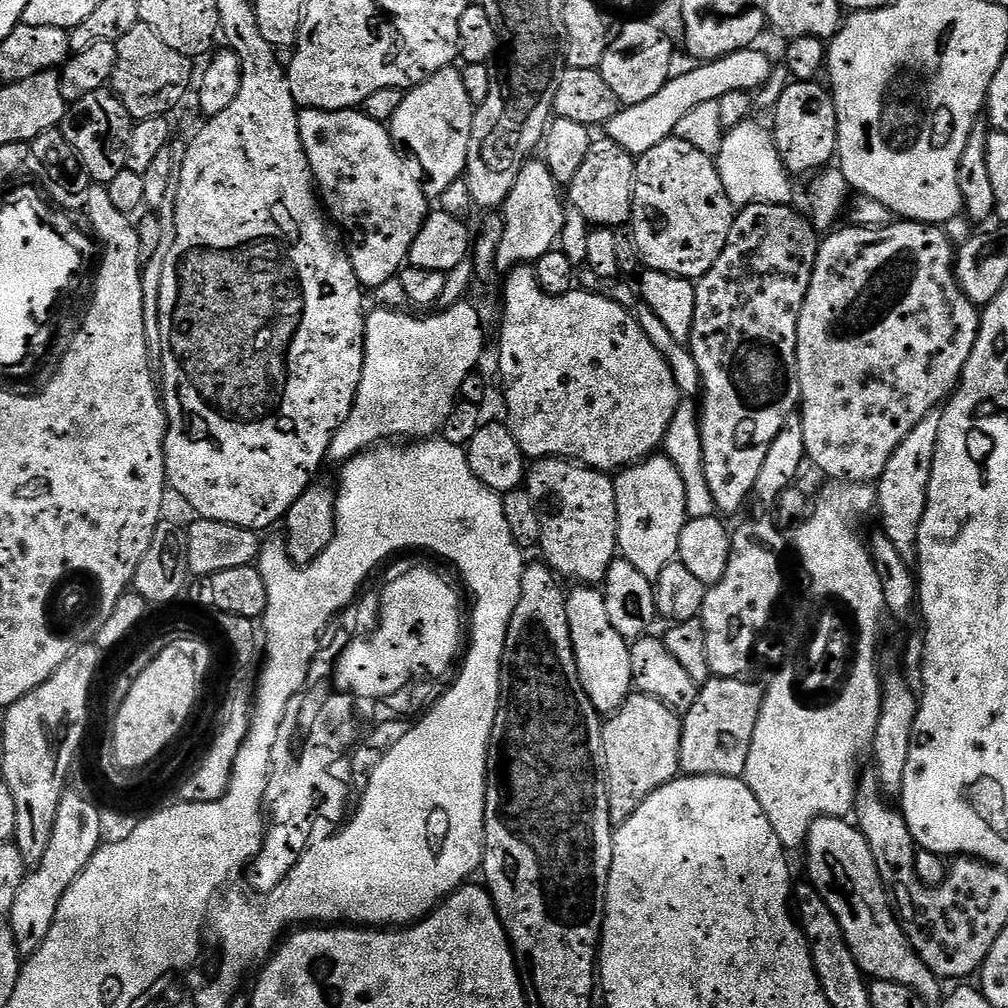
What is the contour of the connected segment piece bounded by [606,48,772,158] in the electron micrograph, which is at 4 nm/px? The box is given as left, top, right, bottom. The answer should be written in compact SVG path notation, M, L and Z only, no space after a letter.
M744 48L741 50L741 52L736 52L737 50L732 50L729 51L728 55L723 56L722 58L718 58L717 60L709 60L707 62L700 62L697 63L695 66L697 68L692 68L689 70L689 72L684 72L679 76L679 74L673 75L669 80L664 83L662 86L662 90L658 90L658 94L654 94L654 98L648 98L646 102L642 104L636 104L633 106L624 106L617 111L616 115L610 117L608 119L607 125L606 125L606 131L608 131L608 136L613 145L615 147L619 148L621 152L633 157L633 158L638 158L642 154L646 154L646 150L654 150L654 146L658 146L663 140L669 139L673 135L673 132L675 130L675 127L678 126L678 122L682 121L682 118L685 118L686 114L689 114L690 111L694 110L695 107L698 107L702 105L702 103L706 102L714 102L714 101L719 101L724 95L728 95L731 92L748 92L748 93L755 93L757 90L755 88L760 88L763 86L764 83L767 82L768 79L771 78L772 76L772 64L770 61L767 60L766 57L763 56L762 53L760 52L755 52L754 49L752 48Z

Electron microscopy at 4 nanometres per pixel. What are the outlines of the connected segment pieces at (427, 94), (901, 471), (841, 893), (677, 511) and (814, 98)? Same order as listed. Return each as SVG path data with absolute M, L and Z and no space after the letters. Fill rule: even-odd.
M455 67L444 68L429 80L404 92L402 106L398 106L390 121L390 131L393 141L401 149L409 148L413 158L420 163L429 197L439 198L455 180L465 175L473 115L474 106L470 102L470 96L466 94L460 72Z
M930 415L927 419L920 422L918 426L910 432L908 437L905 438L902 446L898 446L898 450L894 450L894 454L886 462L886 470L875 485L878 513L880 512L880 520L884 523L881 524L882 531L886 534L886 538L890 538L890 542L894 542L894 547L898 549L898 554L902 554L902 558L909 566L917 563L918 530L922 526L922 518L926 514L928 487L930 486L930 474L934 470L934 454L938 446L939 429L939 415Z
M823 816L818 818L810 826L808 831L808 839L806 841L806 853L808 852L808 876L807 879L810 881L813 888L818 890L818 894L826 902L826 906L830 906L830 910L834 914L834 918L838 918L838 926L842 926L842 934L846 938L846 942L850 946L850 954L854 954L854 962L858 962L860 969L864 971L865 977L871 978L872 980L885 980L886 982L898 982L899 984L905 984L915 990L921 998L929 1004L929 1006L939 1005L942 999L942 991L940 992L940 984L936 981L936 976L933 969L926 962L922 962L922 958L914 950L914 946L906 938L906 934L902 930L899 920L896 918L896 913L892 907L891 900L888 899L888 890L884 887L882 878L878 874L878 866L874 862L874 854L870 850L870 846L866 842L866 838L860 833L859 827L855 823L849 822L847 819L839 816Z
M653 454L647 460L641 460L630 468L625 468L615 477L616 505L618 506L618 552L623 559L634 566L646 578L655 581L666 566L673 563L679 557L678 542L688 523L688 511L686 510L686 486L682 482L682 474L663 454Z
M792 82L784 93L776 96L776 128L774 135L776 138L776 148L780 152L780 157L789 173L810 172L819 173L833 163L838 152L838 137L836 135L836 103L832 101L831 91L824 88L820 82Z

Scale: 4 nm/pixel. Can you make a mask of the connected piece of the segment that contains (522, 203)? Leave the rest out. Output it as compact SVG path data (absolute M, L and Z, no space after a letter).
M536 158L529 160L525 164L524 169L518 174L518 178L514 182L514 190L510 190L510 194L502 206L504 233L496 255L497 269L508 268L507 270L512 270L517 266L531 265L533 262L541 260L546 253L553 251L557 247L562 223L562 208L561 205L556 205L554 197L540 196L540 172L542 176L541 161Z

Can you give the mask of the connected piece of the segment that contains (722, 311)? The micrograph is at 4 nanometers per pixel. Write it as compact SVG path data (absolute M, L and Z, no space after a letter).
M750 204L741 207L735 213L730 230L728 244L722 250L718 262L695 281L696 297L694 298L694 326L692 336L688 339L687 347L690 349L694 362L697 364L697 372L700 375L702 399L698 404L700 414L700 437L702 438L702 458L706 470L706 486L710 486L710 494L716 503L716 512L736 512L756 491L758 473L762 471L762 462L766 453L770 450L770 444L782 434L782 430L797 415L800 407L800 383L798 382L798 358L796 347L798 346L798 318L802 314L802 306L806 294L810 290L810 278L814 270L816 255L820 249L818 233L812 226L809 217L801 214L794 207L787 204Z

